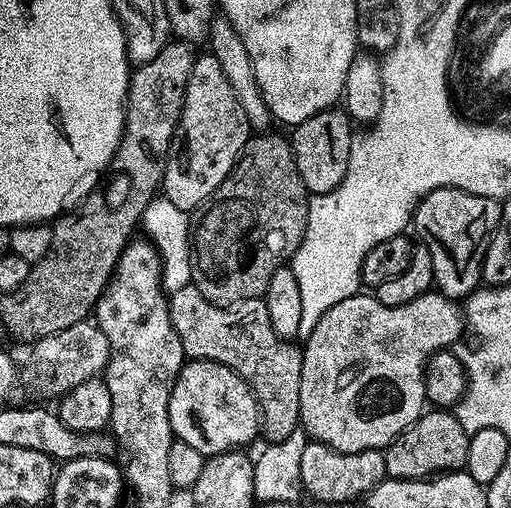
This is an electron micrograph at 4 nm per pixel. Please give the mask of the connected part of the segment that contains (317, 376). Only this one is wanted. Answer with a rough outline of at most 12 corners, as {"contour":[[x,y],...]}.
{"contour":[[428,292],[333,304],[302,343],[308,439],[383,450],[463,337]]}

